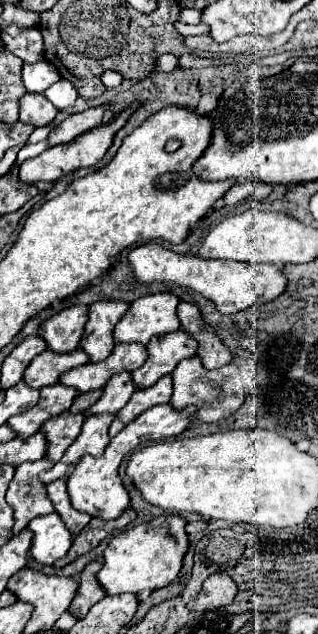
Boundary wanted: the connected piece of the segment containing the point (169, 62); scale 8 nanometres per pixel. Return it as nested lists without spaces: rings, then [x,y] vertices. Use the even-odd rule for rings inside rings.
[[[173,54],[161,55],[157,59],[155,71],[171,72],[178,67],[178,58]]]

